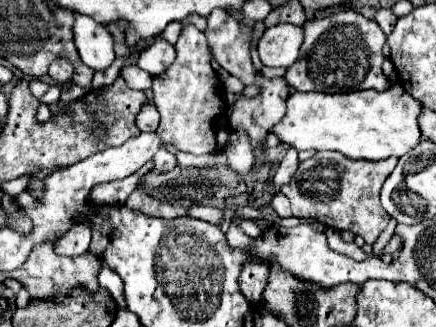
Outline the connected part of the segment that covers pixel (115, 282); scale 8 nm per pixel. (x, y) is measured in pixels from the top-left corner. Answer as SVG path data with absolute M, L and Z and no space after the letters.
M104 266L104 268L100 268L98 280L100 280L100 284L110 292L110 296L116 300L118 308L126 308L126 304L124 304L124 294L122 294L122 278L120 278L114 270L110 270L110 268Z

